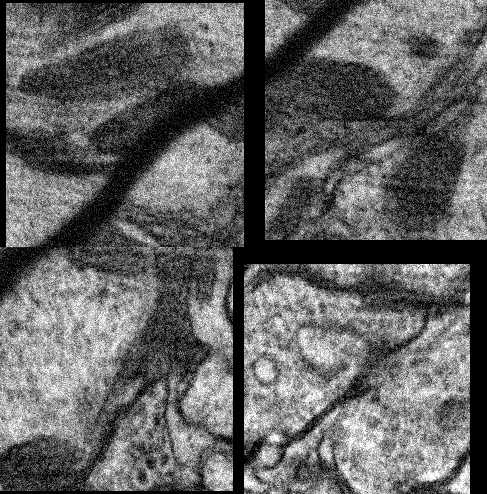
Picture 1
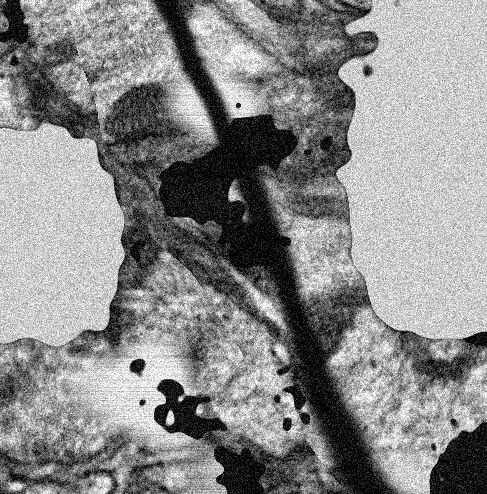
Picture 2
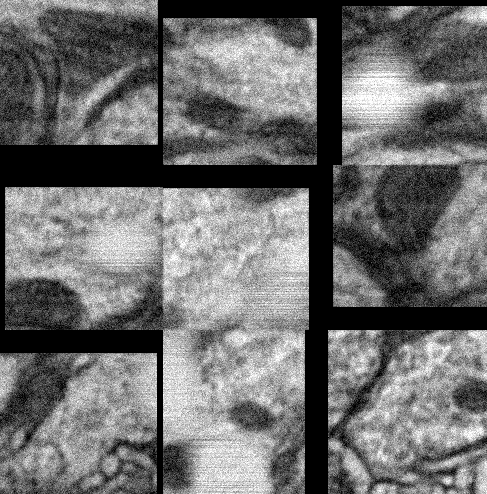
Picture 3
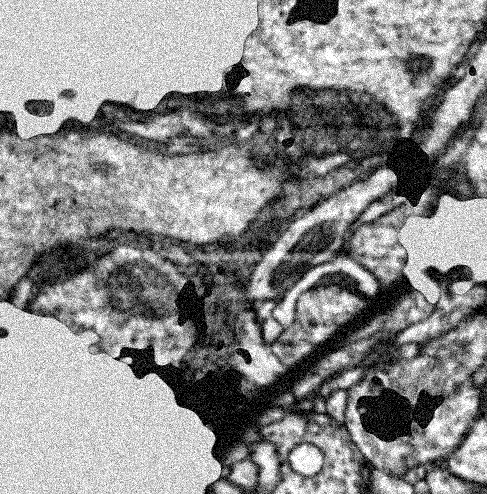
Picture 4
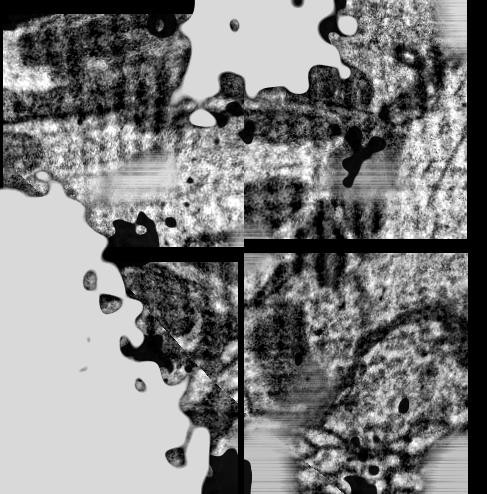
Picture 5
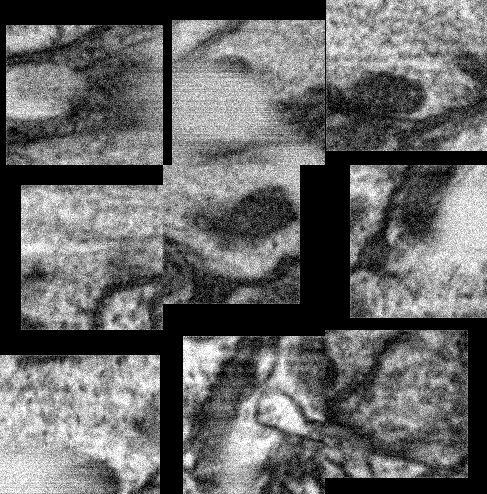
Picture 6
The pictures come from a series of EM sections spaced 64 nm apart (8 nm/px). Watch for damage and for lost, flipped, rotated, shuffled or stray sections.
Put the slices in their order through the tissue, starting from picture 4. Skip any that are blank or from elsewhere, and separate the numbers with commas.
4, 1, 3, 2, 5, 6

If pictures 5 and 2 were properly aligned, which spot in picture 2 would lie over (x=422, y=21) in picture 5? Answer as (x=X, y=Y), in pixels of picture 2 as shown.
(x=39, y=22)

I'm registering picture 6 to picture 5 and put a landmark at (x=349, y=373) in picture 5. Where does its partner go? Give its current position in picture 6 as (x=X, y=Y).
(x=367, y=371)

